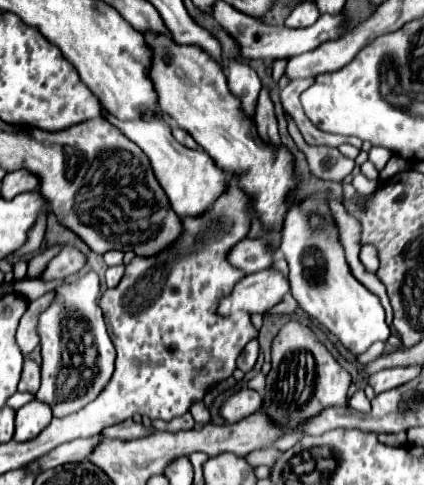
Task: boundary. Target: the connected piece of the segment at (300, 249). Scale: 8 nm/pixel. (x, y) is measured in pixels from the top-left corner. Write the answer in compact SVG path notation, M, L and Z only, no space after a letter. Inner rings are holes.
M317 193L305 197L297 207L293 207L283 223L281 237L281 253L289 263L289 283L291 293L299 307L309 313L319 325L323 325L329 333L333 333L347 351L353 355L365 353L375 341L385 341L391 335L389 325L385 323L385 311L377 295L365 289L353 275L345 261L343 247L339 243L337 225L331 217L327 205L327 193ZM323 213L327 223L323 227L311 229L309 215Z

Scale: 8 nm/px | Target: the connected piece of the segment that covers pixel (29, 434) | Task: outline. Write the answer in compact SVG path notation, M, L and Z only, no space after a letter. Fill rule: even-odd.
M39 399L29 401L27 405L23 405L17 411L17 419L15 419L15 435L13 439L23 443L29 441L33 437L37 437L53 419L53 413L49 409L49 405L45 405Z

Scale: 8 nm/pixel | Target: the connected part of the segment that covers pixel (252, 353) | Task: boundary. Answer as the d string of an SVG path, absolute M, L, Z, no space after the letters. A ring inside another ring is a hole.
M251 339L251 341L245 345L245 349L243 349L243 353L241 353L239 361L237 361L237 367L239 367L243 373L251 371L253 365L255 365L255 361L257 361L257 357L259 357L259 341L257 341L257 339Z

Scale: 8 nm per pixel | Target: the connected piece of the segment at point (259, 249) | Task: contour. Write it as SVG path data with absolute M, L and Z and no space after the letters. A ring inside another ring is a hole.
M241 239L241 243L237 243L229 253L227 253L227 261L241 269L245 275L255 273L255 271L263 271L269 269L273 263L273 249L269 249L265 245L263 239Z

